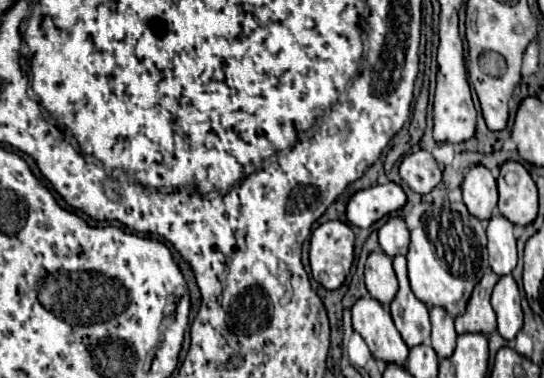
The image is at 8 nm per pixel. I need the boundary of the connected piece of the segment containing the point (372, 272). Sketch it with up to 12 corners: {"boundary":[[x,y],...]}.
{"boundary":[[381,250],[365,264],[365,286],[385,308],[397,294],[391,258]]}

